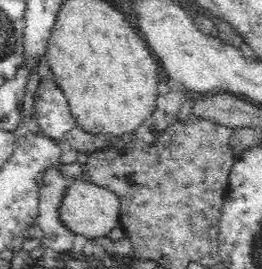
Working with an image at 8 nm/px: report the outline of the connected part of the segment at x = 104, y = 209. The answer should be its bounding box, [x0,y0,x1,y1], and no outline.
[59,180,121,239]

